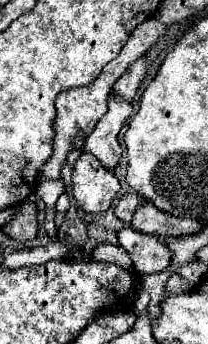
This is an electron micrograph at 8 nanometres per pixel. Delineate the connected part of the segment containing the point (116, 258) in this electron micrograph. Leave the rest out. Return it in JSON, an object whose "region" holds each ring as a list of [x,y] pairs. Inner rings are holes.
{"region":[[[104,243],[104,245],[98,245],[94,251],[92,251],[92,259],[96,261],[108,261],[108,263],[116,263],[120,267],[132,267],[132,259],[128,255],[128,251],[124,251],[120,245],[110,245],[110,243]]]}

